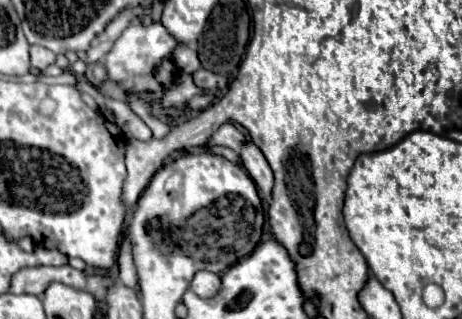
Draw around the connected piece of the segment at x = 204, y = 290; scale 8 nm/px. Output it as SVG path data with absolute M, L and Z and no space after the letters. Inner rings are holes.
M205 270L197 272L195 278L193 278L193 282L191 282L191 290L199 298L211 298L211 296L215 296L217 290L219 290L219 286L221 286L221 278L217 274L205 272Z

